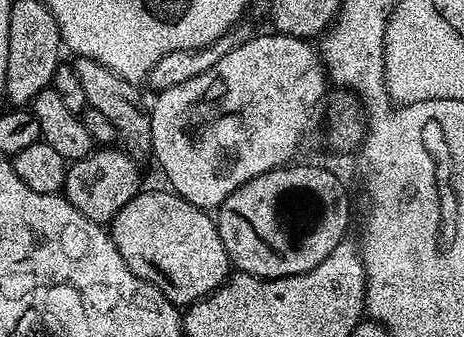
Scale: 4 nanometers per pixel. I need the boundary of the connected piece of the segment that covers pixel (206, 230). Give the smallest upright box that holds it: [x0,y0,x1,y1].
[110,190,228,306]

